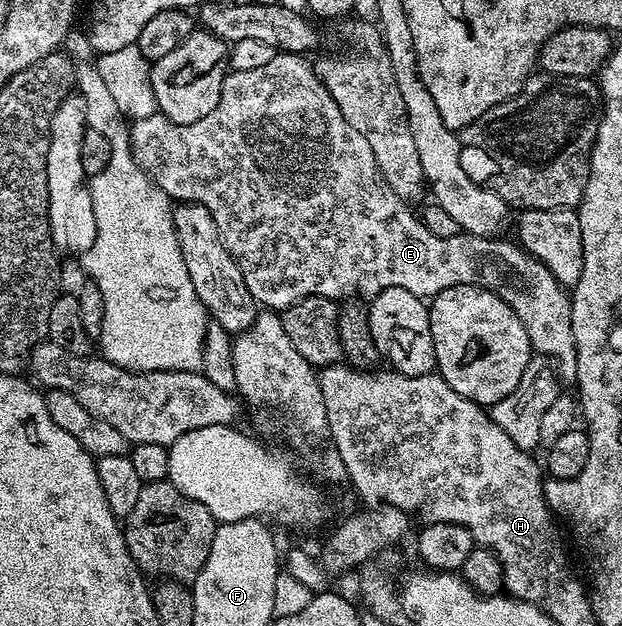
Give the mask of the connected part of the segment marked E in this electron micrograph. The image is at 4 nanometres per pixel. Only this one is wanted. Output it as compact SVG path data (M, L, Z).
M279 52L273 58L273 62L260 66L257 70L241 70L240 72L228 71L223 77L221 86L221 102L201 122L189 122L178 124L168 116L154 114L141 118L130 125L132 153L141 166L141 170L165 194L170 196L172 201L184 204L200 204L213 216L217 229L229 254L240 266L244 274L245 284L248 286L249 294L256 305L267 310L282 310L295 304L301 298L310 296L324 296L336 302L344 298L355 298L364 296L370 298L381 294L381 290L400 288L409 290L409 294L420 298L433 298L441 290L449 290L449 286L465 286L472 284L478 288L488 288L493 294L497 294L507 305L515 311L517 318L525 326L529 334L529 342L532 349L540 357L557 365L557 375L560 381L571 382L575 379L577 370L577 350L573 342L573 322L571 321L571 298L565 291L563 285L557 283L553 274L534 256L524 252L518 243L503 240L504 238L492 238L489 236L468 236L460 234L453 238L437 238L437 234L429 234L429 230L423 224L418 215L411 213L412 205L403 200L383 181L379 174L379 167L373 158L373 149L369 147L369 138L365 138L349 122L345 122L345 114L337 106L337 102L329 94L329 90L319 81L312 61L304 58L297 52Z

